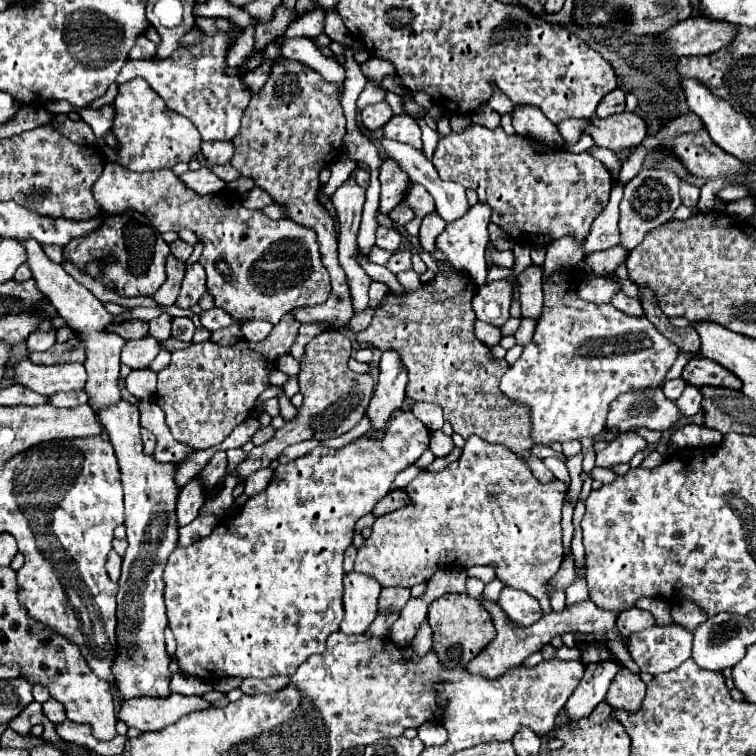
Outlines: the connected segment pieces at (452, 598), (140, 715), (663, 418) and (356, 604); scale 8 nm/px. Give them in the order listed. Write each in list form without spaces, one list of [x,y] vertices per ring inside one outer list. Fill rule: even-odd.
[[[443,595],[429,605],[429,625],[433,629],[433,649],[439,655],[439,661],[447,667],[469,663],[493,637],[495,627],[491,621],[489,611],[479,605],[477,599],[469,595]]]
[[[173,693],[171,697],[163,699],[135,697],[131,701],[121,701],[117,717],[127,727],[137,727],[139,731],[161,731],[169,723],[175,723],[199,709],[209,709],[209,703],[203,697]]]
[[[641,389],[619,395],[611,401],[607,415],[607,433],[625,433],[631,429],[647,427],[665,431],[681,419],[677,405],[657,389]]]
[[[351,571],[343,577],[343,633],[365,633],[377,615],[377,599],[381,585],[369,575]]]

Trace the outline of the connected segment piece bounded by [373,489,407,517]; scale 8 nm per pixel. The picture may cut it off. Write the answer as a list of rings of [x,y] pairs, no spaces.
[[[391,489],[391,493],[387,493],[387,497],[383,497],[383,501],[379,501],[379,505],[375,505],[373,515],[383,515],[395,509],[401,509],[403,505],[407,505],[407,493],[403,493],[403,489]]]

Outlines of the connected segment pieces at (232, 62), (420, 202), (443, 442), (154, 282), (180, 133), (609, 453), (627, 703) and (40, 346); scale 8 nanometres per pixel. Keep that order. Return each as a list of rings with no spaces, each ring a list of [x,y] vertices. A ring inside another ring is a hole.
[[[247,27],[245,33],[237,39],[237,43],[231,47],[231,53],[227,55],[227,67],[235,69],[235,65],[239,65],[243,59],[247,59],[247,55],[251,55],[253,31],[255,31],[255,27]]]
[[[411,185],[407,191],[407,203],[413,207],[417,217],[425,217],[429,213],[435,211],[435,201],[433,197],[427,193],[427,189],[423,189],[423,185]]]
[[[433,431],[429,449],[433,451],[435,457],[447,457],[453,451],[453,439],[447,437],[443,431]]]
[[[133,209],[121,215],[107,215],[107,221],[87,237],[75,237],[65,245],[65,257],[75,263],[75,267],[83,269],[89,261],[101,261],[107,257],[117,259],[117,263],[105,267],[101,281],[115,281],[117,293],[121,297],[139,297],[139,295],[153,295],[161,283],[165,281],[165,259],[169,255],[169,245],[163,241],[161,233]]]
[[[135,77],[119,87],[119,95],[115,99],[115,121],[113,121],[113,133],[121,143],[119,165],[127,167],[129,171],[155,171],[155,169],[171,169],[179,161],[189,163],[199,147],[201,137],[195,125],[181,117],[179,113],[173,113],[167,109],[165,101],[141,79]]]
[[[635,431],[625,433],[625,435],[619,435],[601,453],[597,453],[597,465],[609,469],[615,463],[629,463],[629,459],[635,453],[645,451],[647,445],[649,443],[641,435],[637,435]]]
[[[621,667],[615,679],[611,681],[609,693],[605,701],[611,707],[617,709],[627,709],[629,713],[635,713],[645,697],[645,683],[639,679],[637,673],[631,673],[629,669]]]
[[[49,321],[41,323],[41,329],[31,333],[27,339],[27,353],[35,353],[35,351],[47,351],[49,347],[53,347],[55,343],[55,333],[49,327]]]

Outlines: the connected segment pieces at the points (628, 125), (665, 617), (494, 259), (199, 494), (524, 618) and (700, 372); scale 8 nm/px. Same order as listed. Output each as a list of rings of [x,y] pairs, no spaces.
[[[623,111],[615,117],[589,117],[583,133],[591,135],[597,147],[611,151],[623,151],[627,147],[637,147],[647,137],[647,127],[637,113]]]
[[[641,597],[637,603],[635,603],[639,609],[645,609],[645,611],[651,611],[657,625],[669,625],[673,619],[669,615],[669,605],[663,601],[663,599],[649,599],[649,597]]]
[[[493,249],[491,251],[491,263],[503,265],[503,267],[511,267],[511,265],[515,265],[515,259],[513,259],[511,251],[497,251],[497,249]]]
[[[191,479],[181,491],[179,491],[179,505],[176,505],[177,526],[178,528],[191,523],[203,505],[205,491],[201,489],[197,479]]]
[[[505,587],[499,595],[499,607],[507,613],[511,621],[517,625],[533,625],[543,617],[541,605],[535,597],[531,597],[525,591],[517,591],[513,587]]]
[[[693,357],[685,371],[683,371],[683,379],[689,385],[695,387],[729,387],[729,389],[741,389],[741,381],[733,375],[727,373],[727,369],[723,369],[719,363],[715,361],[707,361],[707,357]]]

